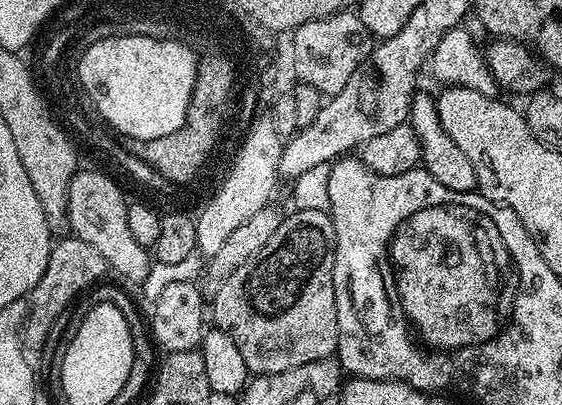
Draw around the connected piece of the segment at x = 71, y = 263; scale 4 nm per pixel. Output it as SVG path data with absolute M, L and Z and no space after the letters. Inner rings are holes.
M67 235L64 241L56 240L51 247L49 263L45 267L45 275L33 287L29 295L27 317L23 321L23 343L28 350L39 349L47 341L55 320L67 309L67 304L78 295L82 289L87 289L98 277L108 276L109 270L105 259L101 259L101 251L81 238Z

